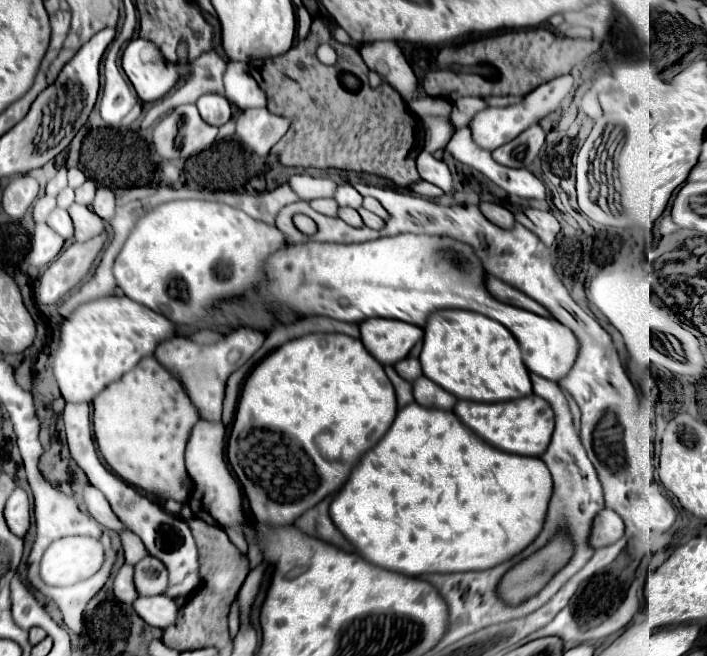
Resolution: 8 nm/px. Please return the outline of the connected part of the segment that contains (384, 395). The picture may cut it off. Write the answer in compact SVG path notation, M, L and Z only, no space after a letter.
M311 333L275 349L247 377L227 441L229 467L243 487L253 517L269 527L293 525L307 509L341 489L357 459L387 433L395 415L393 385L359 339Z

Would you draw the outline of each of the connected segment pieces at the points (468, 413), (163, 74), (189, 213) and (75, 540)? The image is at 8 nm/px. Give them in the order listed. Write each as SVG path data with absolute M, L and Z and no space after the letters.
M527 395L515 401L503 401L503 403L475 403L475 401L457 401L453 409L459 419L473 429L483 441L489 445L517 455L529 455L529 457L541 457L549 445L549 439L553 435L553 409L545 399L537 395Z
M131 39L123 51L123 69L141 101L157 101L175 85L173 63L165 61L161 51L147 39Z
M183 199L183 201L167 201L145 213L131 235L127 237L123 249L119 251L113 275L123 293L169 317L177 325L195 325L195 323L211 323L209 305L227 297L235 297L255 287L261 281L261 265L267 255L285 245L285 237L275 227L265 227L265 223L255 223L241 209L229 207L225 203L201 201L201 199Z
M61 537L43 553L39 575L47 585L73 585L99 571L103 547L93 537Z

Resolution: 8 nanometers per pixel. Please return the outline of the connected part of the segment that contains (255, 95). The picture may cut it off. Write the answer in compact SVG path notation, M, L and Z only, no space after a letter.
M235 61L229 63L225 71L225 97L241 111L267 105L265 93L259 89L257 81L249 75L247 63L235 63Z

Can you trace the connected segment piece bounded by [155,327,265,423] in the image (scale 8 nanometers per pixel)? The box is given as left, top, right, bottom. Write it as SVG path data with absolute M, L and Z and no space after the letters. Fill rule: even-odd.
M239 327L211 345L199 345L187 337L173 337L169 343L161 343L161 347L157 347L155 357L159 355L159 363L181 383L183 391L197 407L199 417L211 423L221 423L221 405L229 375L237 371L263 345L263 341L265 335L261 331Z

